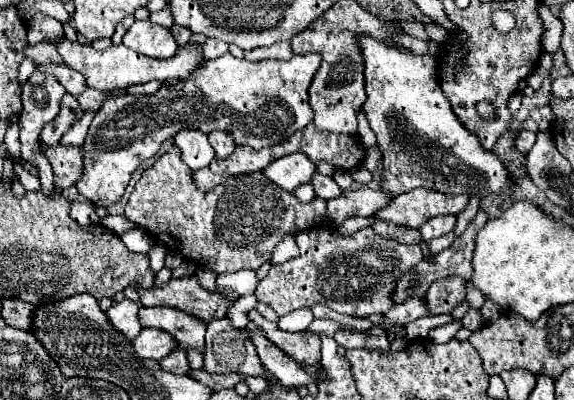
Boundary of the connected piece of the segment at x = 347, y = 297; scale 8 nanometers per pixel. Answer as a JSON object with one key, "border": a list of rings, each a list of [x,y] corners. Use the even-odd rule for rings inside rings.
{"border":[[[317,225],[315,229],[297,233],[297,245],[301,255],[273,265],[255,289],[257,299],[267,303],[277,315],[287,315],[317,303],[353,317],[385,315],[395,305],[393,293],[399,277],[409,273],[409,269],[423,259],[419,245],[397,243],[373,233],[371,227],[349,237],[341,235],[335,227]]]}

